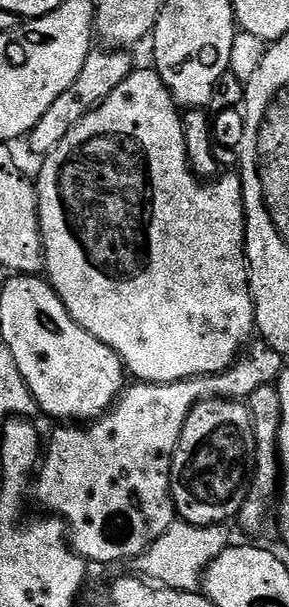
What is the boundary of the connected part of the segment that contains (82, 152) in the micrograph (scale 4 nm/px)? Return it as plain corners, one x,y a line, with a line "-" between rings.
136,69
99,107
83,117
41,160
42,172
36,175
38,188
38,220
42,230
44,275
68,313
85,331
92,333
122,358
122,365
135,380
144,383
180,383
200,375
219,375
243,354
256,331
254,298
250,292
250,269
246,262
246,206
242,196
242,176
219,174
213,181
203,181
190,170
184,149
182,115
170,90
157,70

